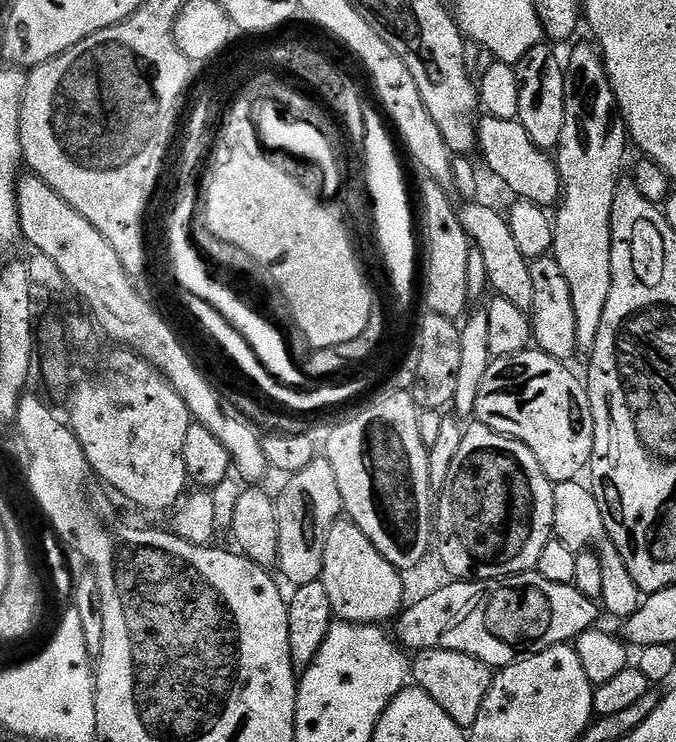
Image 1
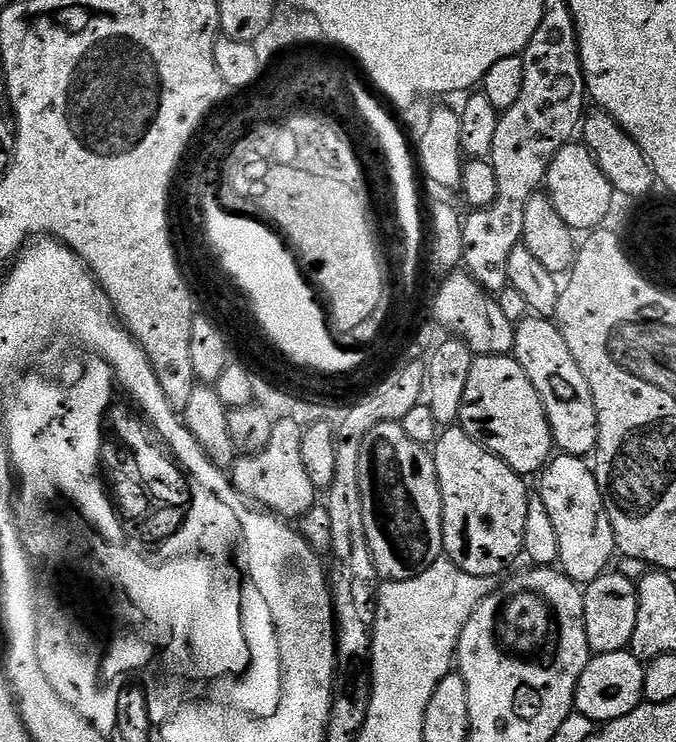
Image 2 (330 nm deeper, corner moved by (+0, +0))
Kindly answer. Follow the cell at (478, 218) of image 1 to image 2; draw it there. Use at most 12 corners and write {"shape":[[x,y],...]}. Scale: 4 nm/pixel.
{"shape":[[559,327],[516,330],[563,455],[591,457],[598,409]]}

